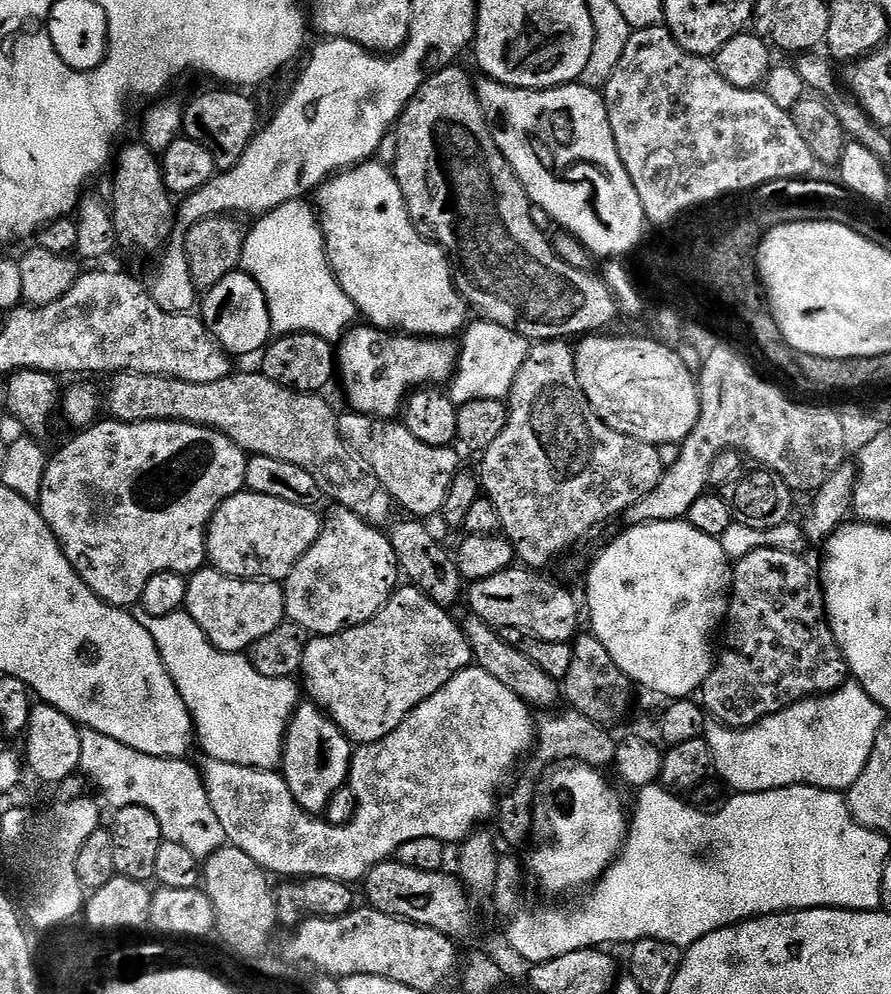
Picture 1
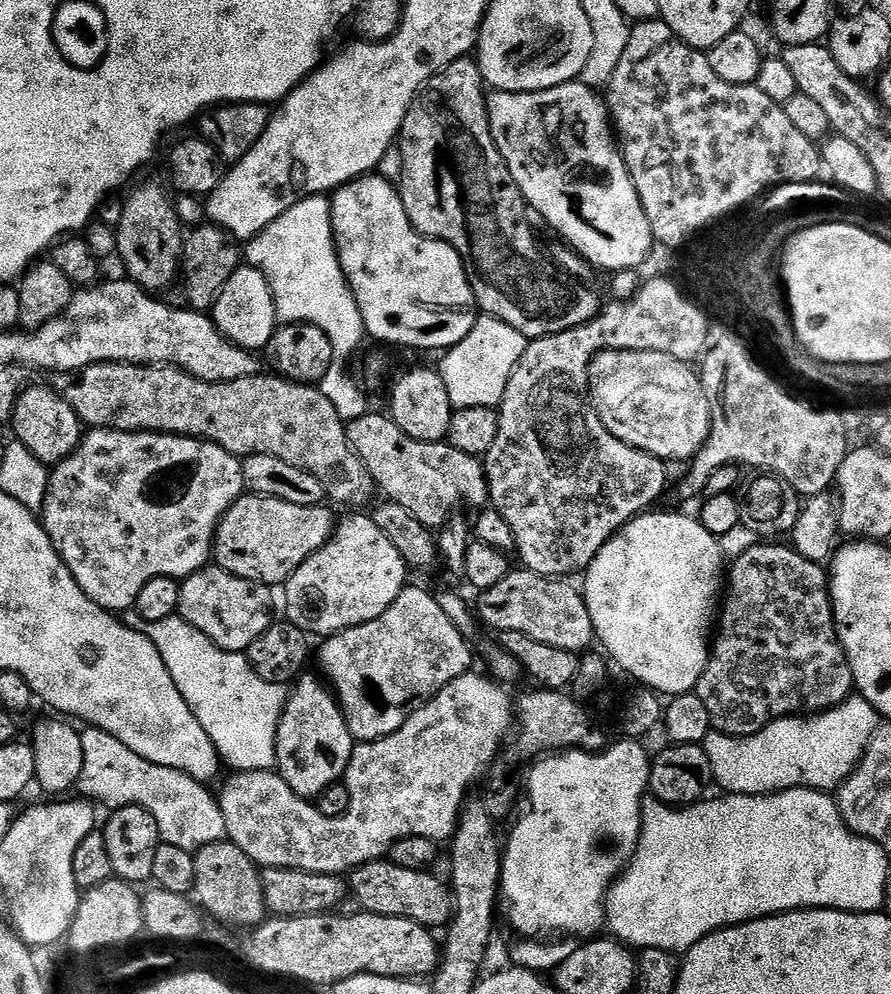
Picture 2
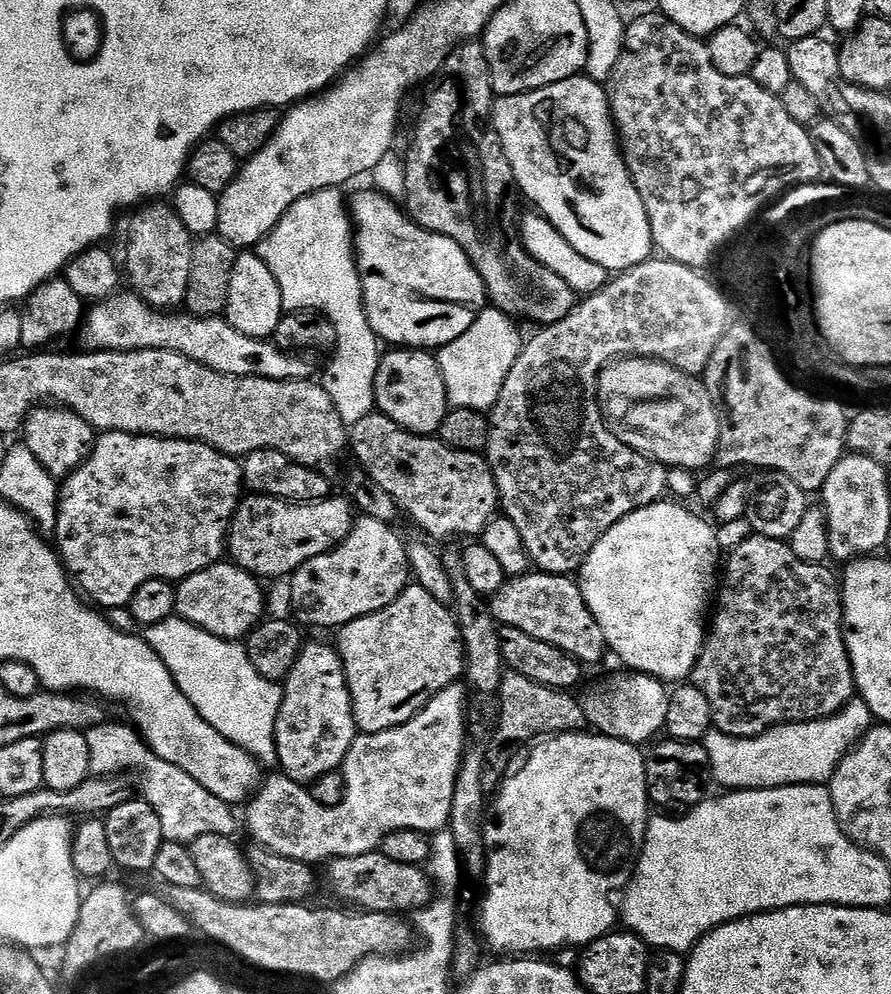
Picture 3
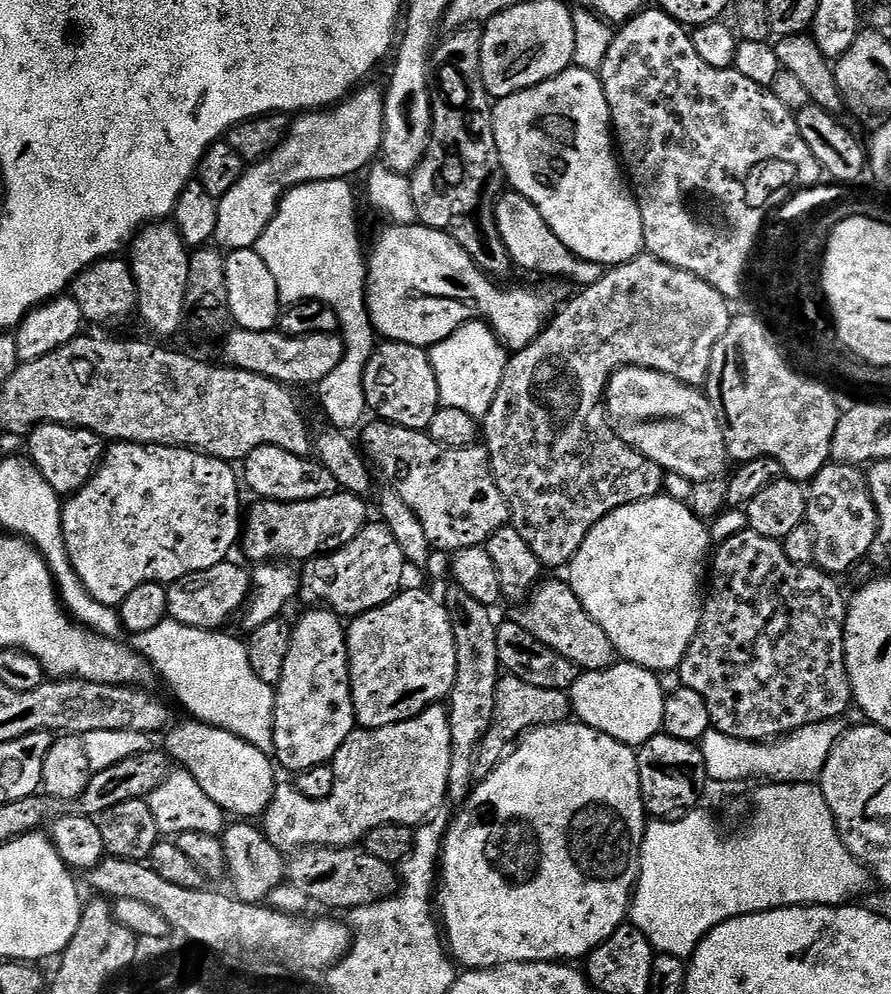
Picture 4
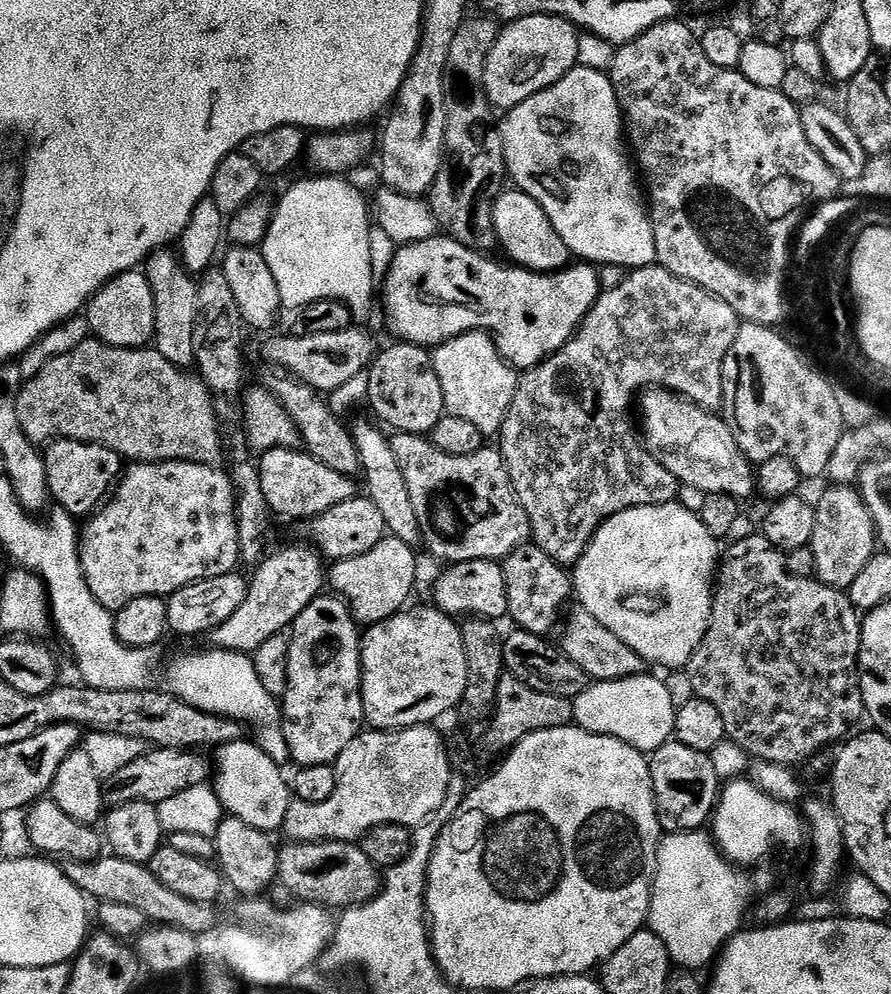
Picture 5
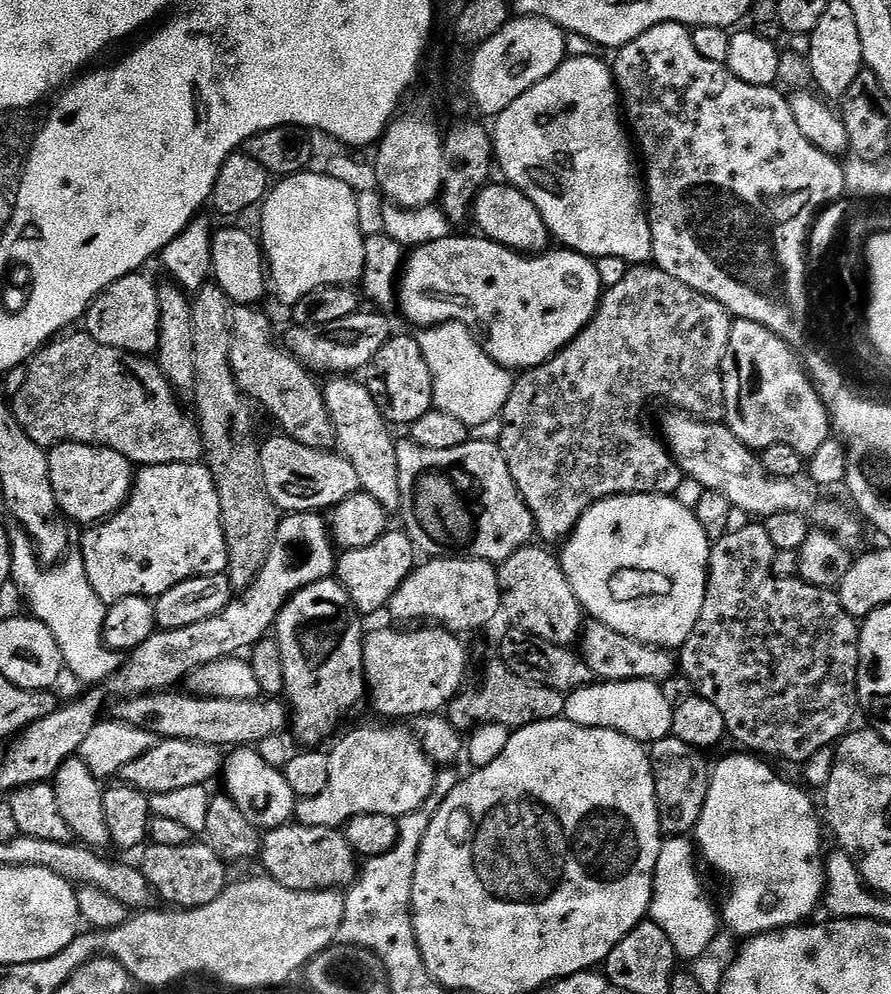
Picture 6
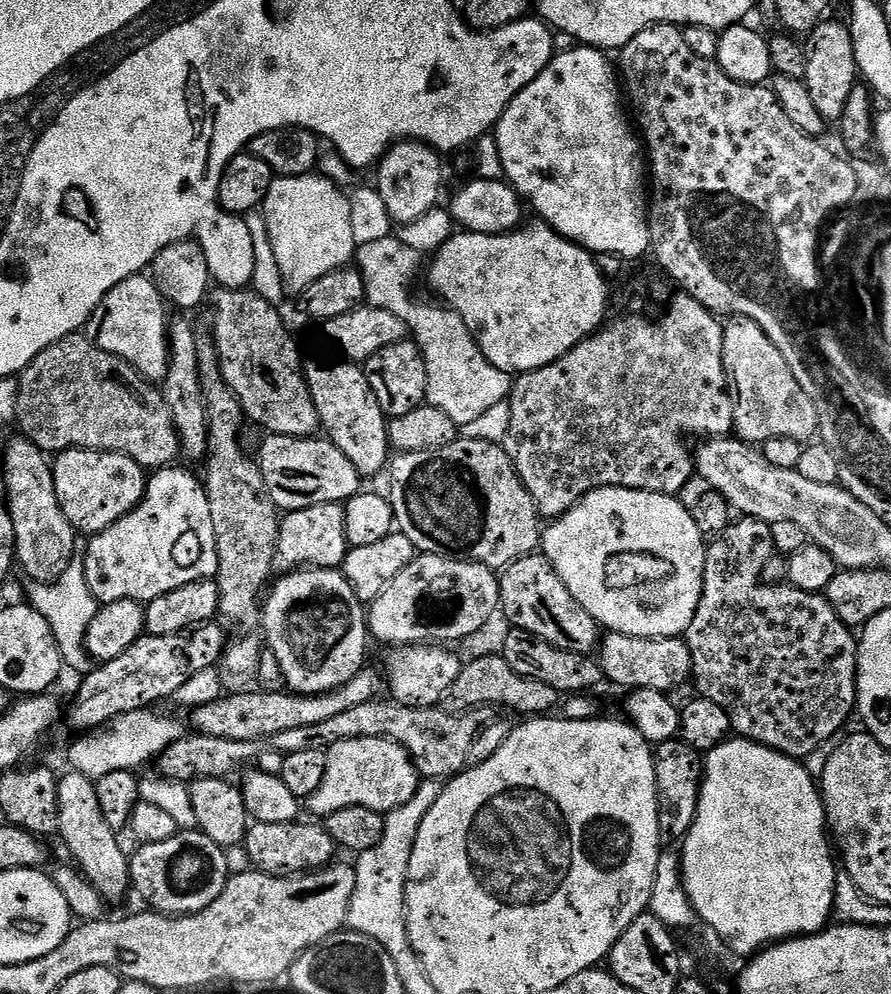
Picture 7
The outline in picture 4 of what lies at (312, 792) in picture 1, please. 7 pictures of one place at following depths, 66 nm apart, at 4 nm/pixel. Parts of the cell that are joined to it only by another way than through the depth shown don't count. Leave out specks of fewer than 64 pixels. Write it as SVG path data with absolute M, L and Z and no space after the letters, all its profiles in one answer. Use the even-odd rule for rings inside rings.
M324 608L308 610L294 624L290 654L286 654L286 666L275 693L275 763L293 774L331 765L339 757L341 746L358 728L352 701L348 634L345 621L337 613Z

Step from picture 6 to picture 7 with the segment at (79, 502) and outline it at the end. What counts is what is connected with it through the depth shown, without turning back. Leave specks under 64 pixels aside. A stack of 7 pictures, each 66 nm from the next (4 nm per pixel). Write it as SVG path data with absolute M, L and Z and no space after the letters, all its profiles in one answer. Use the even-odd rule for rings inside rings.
M68 448L51 461L51 466L54 490L58 494L58 502L66 514L66 518L70 518L70 522L76 527L77 533L84 535L85 532L85 537L88 538L96 536L110 526L114 526L114 522L126 518L126 514L130 514L139 506L144 497L144 492L148 489L149 473L143 465L126 454L99 452L89 448Z

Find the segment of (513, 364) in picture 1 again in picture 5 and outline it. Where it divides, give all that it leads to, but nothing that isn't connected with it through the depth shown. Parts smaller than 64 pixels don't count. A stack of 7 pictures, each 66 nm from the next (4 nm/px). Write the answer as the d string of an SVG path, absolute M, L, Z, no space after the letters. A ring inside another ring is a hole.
M463 332L461 336L456 336L453 340L435 345L432 352L432 365L438 374L438 382L442 382L445 413L466 418L466 422L478 426L478 430L485 438L495 437L499 433L500 425L504 423L504 415L507 414L510 402L516 393L518 372L507 360L500 357L492 337L487 332Z

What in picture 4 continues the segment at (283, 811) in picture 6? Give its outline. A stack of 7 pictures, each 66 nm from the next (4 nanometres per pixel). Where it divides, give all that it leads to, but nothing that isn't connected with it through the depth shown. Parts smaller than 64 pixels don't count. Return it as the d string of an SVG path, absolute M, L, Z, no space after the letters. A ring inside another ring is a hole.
M191 718L185 721L185 724L177 723L167 733L167 736L169 735L167 755L175 763L177 760L180 763L179 767L191 774L198 782L198 786L202 786L202 790L206 790L206 795L214 802L218 802L218 806L229 817L263 817L278 787L273 757L267 752L258 750L258 746L250 746L250 742L226 730L211 728L209 724L202 724Z

